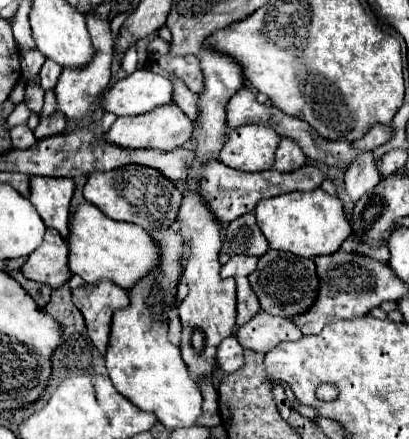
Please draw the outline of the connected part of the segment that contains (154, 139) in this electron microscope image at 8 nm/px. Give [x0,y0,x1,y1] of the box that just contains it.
[105,103,193,151]

